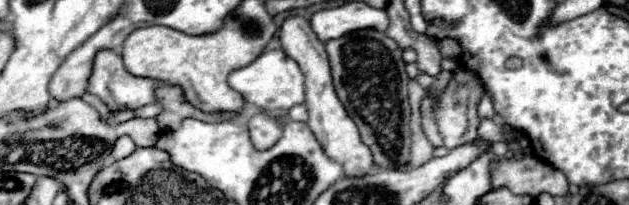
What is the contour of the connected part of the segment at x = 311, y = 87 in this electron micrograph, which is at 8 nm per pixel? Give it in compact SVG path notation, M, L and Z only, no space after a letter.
M303 16L285 18L279 28L279 40L281 40L283 52L287 52L287 56L291 56L299 64L301 72L305 74L305 104L309 108L307 124L313 130L313 134L317 136L325 154L331 160L339 162L345 168L347 176L363 176L363 174L371 172L375 168L371 150L361 142L355 122L349 118L349 114L345 112L343 104L339 102L339 98L335 94L325 44L317 40L315 32L311 30L309 22Z

